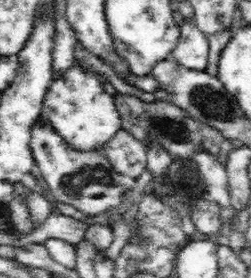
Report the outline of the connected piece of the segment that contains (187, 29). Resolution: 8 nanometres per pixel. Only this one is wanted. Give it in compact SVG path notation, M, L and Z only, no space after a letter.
M181 17L180 40L173 51L173 56L181 66L190 69L203 71L207 65L208 39L205 34L199 31L191 19Z

